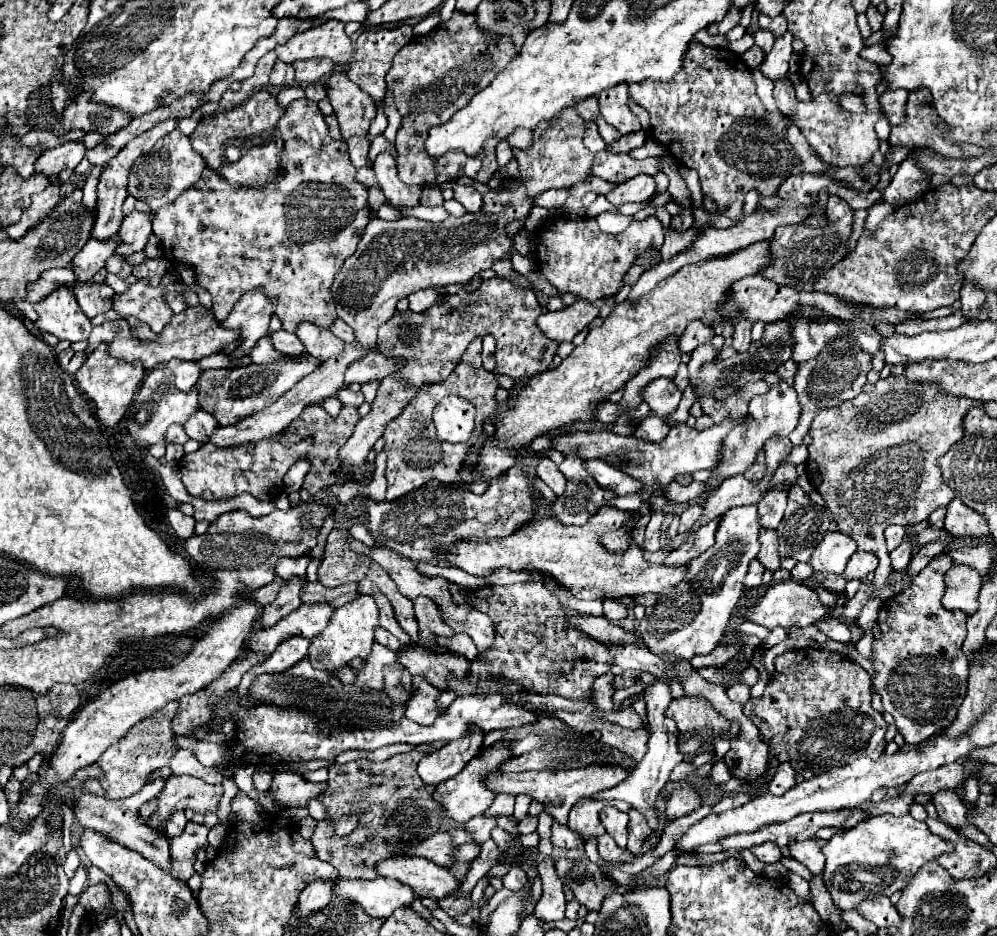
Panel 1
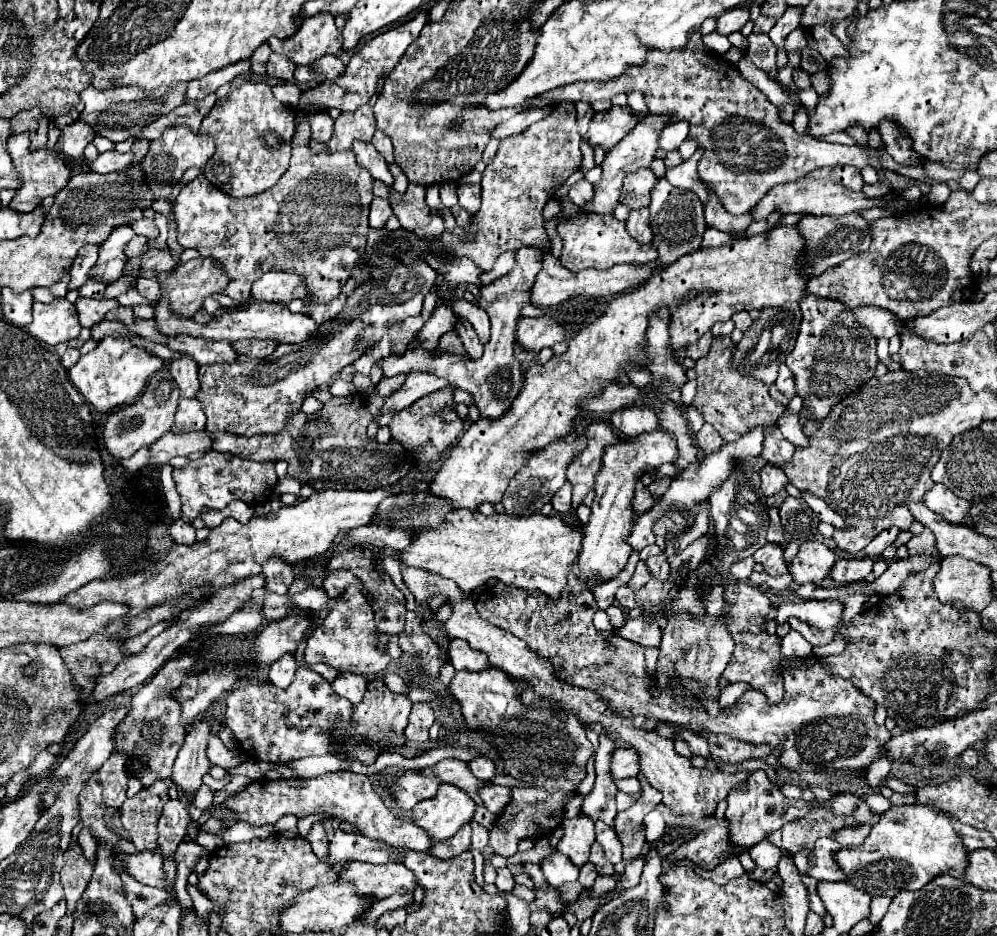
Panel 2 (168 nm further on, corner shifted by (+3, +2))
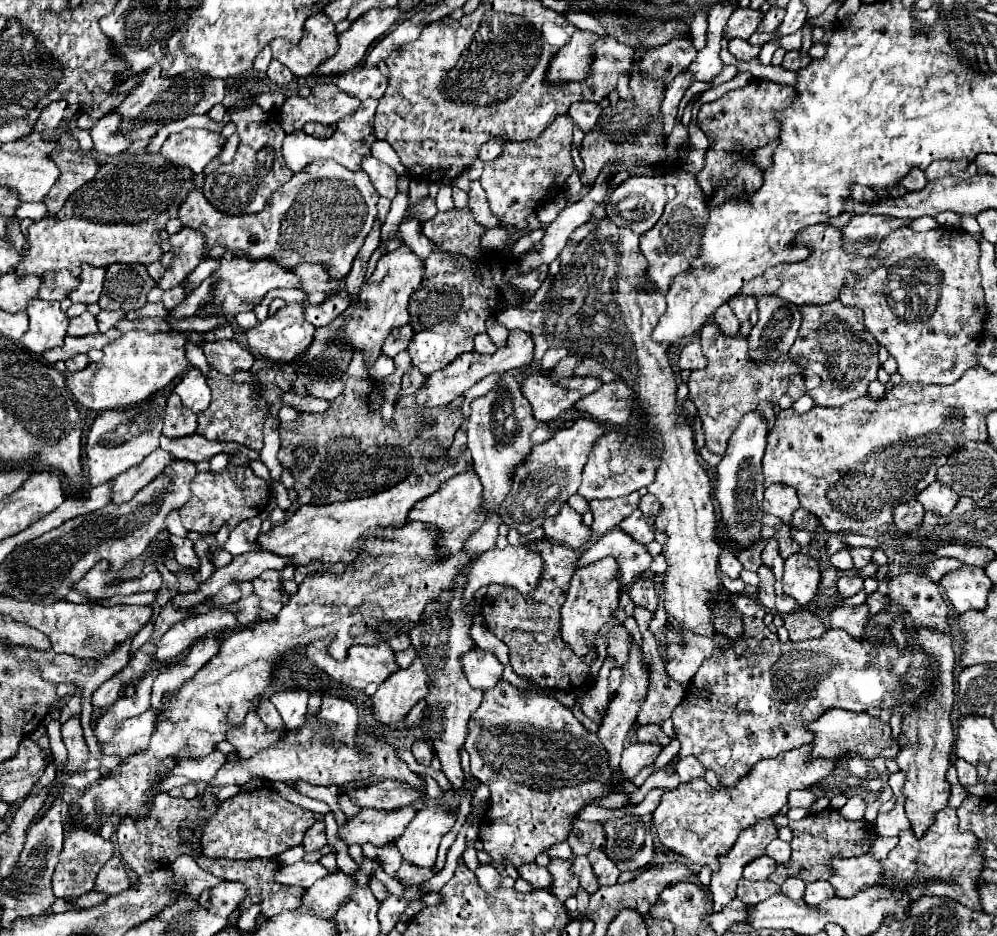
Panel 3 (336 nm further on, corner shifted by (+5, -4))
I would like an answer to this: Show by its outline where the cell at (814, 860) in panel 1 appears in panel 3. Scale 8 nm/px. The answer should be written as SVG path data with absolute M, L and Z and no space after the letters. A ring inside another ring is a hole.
M879 836L867 854L853 856L853 858L841 858L833 856L829 860L829 866L833 870L829 884L837 890L837 896L849 898L855 896L861 888L879 884L881 880L881 866L879 862L887 858L887 854L897 846L899 838L885 838Z

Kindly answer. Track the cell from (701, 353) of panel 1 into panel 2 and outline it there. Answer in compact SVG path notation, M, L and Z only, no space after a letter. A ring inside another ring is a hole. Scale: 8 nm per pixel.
M715 336L709 354L695 362L697 396L695 396L693 406L703 414L705 422L711 424L719 432L719 436L725 442L739 440L739 436L747 434L747 430L753 430L753 426L765 426L765 420L767 420L767 426L773 424L785 410L781 402L769 396L767 384L751 376L741 376L735 370L733 350L735 350L735 344L731 342L729 336L727 338Z

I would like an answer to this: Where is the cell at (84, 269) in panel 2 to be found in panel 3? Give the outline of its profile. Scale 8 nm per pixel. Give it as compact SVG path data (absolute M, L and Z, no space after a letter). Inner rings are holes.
M67 270L47 272L39 296L45 300L63 300L79 283L79 278L73 277Z

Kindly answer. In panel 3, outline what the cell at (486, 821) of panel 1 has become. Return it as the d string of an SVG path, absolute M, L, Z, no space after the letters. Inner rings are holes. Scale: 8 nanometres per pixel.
M403 860L401 868L397 870L397 876L401 880L403 886L413 886L413 884L421 884L421 882L427 882L431 880L431 876L435 876L435 868L425 868L425 866L417 866L417 864L411 864L407 860Z

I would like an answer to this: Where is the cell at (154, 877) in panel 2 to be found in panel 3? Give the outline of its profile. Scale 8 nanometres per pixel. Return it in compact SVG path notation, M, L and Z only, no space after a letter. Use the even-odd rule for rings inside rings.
M113 856L99 872L95 880L95 890L103 894L119 894L131 888L131 880L127 876L127 866L119 856Z

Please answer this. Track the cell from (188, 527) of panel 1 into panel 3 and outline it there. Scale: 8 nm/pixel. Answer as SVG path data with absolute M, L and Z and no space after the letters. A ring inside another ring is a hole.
M171 536L171 550L173 550L173 556L179 564L199 564L199 558L193 550L193 542L189 538L181 538L181 536Z

